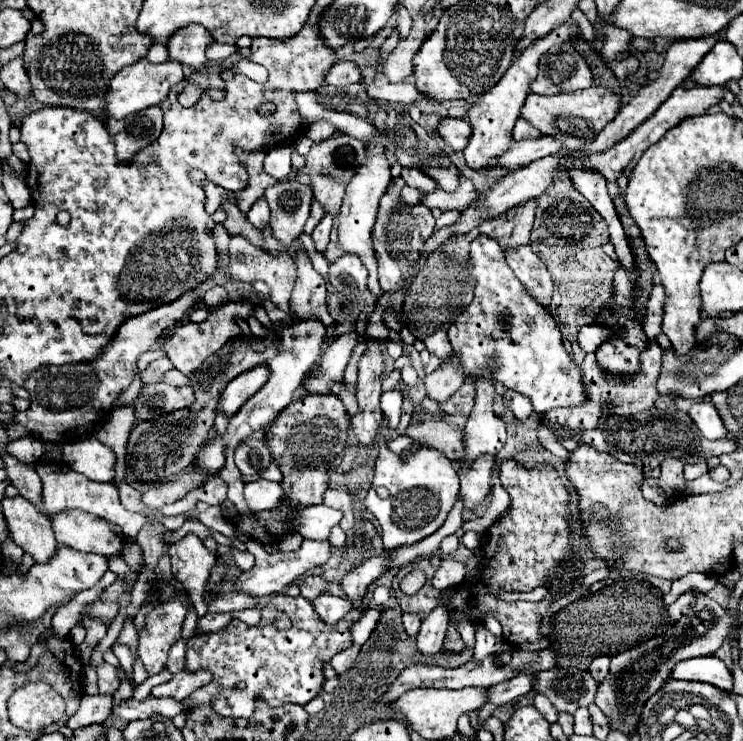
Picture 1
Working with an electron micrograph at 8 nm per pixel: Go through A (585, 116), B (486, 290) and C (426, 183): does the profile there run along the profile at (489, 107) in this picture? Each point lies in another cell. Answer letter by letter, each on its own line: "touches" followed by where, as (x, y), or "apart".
A: touches (524, 103)
B: apart
C: apart

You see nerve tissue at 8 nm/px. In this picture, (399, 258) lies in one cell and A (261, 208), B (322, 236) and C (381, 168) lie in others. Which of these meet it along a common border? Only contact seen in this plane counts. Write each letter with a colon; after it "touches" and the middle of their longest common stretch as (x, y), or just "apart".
A: apart
B: apart
C: touches (372, 239)

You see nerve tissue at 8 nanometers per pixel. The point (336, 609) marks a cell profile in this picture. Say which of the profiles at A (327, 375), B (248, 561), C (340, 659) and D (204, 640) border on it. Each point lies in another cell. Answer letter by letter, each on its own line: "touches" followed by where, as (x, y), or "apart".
A: apart
B: apart
C: apart
D: touches (324, 620)

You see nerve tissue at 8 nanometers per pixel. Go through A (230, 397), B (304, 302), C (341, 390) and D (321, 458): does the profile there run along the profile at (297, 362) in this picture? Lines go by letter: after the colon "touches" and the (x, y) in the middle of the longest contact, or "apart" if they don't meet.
A: touches (255, 392)
B: touches (312, 319)
C: apart
D: touches (279, 413)

